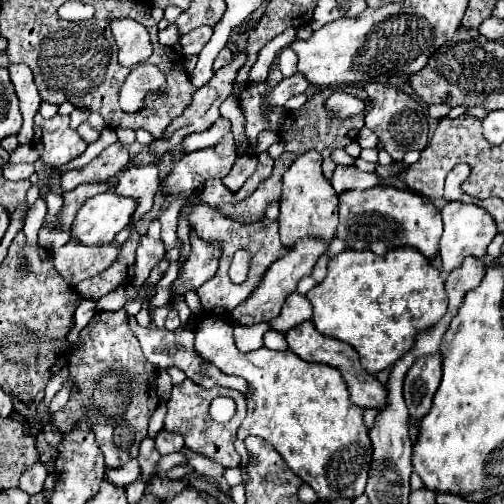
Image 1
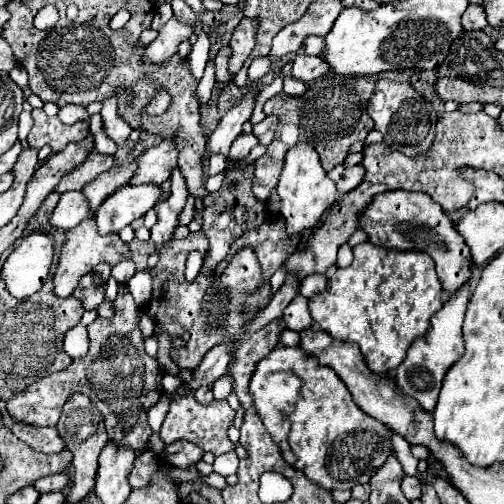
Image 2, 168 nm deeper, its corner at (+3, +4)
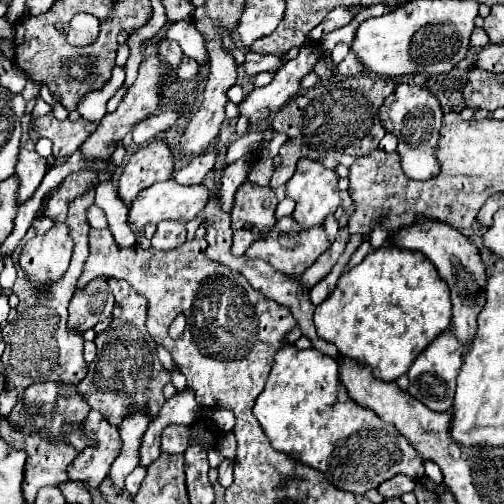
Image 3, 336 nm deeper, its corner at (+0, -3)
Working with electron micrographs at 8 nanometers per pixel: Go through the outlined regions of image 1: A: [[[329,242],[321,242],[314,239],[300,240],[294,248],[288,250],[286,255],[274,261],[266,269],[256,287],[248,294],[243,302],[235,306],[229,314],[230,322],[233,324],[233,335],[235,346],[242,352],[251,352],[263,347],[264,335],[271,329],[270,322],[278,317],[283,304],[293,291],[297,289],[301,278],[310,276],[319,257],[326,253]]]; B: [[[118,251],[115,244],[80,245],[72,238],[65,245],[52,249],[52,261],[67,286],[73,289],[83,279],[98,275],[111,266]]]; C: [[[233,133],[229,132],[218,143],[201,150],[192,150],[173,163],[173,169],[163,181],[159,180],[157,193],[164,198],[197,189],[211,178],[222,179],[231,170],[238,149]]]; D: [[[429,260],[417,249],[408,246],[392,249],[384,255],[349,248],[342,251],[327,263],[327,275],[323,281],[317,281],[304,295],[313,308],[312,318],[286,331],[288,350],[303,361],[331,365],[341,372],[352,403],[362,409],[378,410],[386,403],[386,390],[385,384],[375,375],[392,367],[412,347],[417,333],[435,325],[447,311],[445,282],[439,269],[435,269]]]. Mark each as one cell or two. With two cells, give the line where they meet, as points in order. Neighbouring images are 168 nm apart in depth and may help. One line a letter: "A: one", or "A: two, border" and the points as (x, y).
A: two, border (269, 323), (262, 321), (251, 325), (239, 323), (233, 325)
B: one
C: one
D: two, border (311, 320), (313, 326), (323, 335), (346, 342), (358, 355), (360, 364), (374, 375)

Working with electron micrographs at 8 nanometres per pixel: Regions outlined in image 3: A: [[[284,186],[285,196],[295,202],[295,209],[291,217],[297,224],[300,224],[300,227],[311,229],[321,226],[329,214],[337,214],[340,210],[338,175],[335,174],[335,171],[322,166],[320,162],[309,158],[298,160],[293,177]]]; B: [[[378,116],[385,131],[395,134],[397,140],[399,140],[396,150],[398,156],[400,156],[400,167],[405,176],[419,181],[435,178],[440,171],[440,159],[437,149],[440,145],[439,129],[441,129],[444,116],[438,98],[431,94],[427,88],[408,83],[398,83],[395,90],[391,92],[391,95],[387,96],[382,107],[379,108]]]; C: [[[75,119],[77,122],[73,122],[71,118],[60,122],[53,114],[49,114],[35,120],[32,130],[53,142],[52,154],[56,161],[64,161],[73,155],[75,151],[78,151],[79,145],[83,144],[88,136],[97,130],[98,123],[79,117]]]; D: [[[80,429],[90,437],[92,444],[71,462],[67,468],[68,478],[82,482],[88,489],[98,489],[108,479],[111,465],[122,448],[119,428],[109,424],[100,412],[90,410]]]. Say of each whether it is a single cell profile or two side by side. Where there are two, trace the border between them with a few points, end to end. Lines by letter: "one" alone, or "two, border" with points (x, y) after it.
A: one
B: one
C: one
D: one

